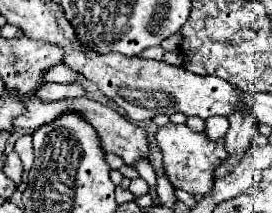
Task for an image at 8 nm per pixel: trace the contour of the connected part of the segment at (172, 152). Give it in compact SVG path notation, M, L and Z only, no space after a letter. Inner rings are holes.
M169 123L165 127L159 127L155 133L155 141L163 153L163 167L167 179L175 189L183 189L187 193L209 193L213 189L215 169L223 165L223 161L229 157L223 139L211 141L203 131L195 133L187 125Z

